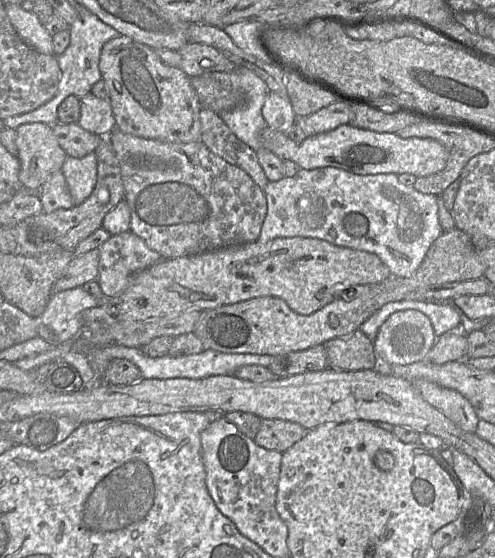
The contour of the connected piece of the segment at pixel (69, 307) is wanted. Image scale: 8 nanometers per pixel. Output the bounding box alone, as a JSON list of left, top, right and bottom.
[39,287,99,335]

